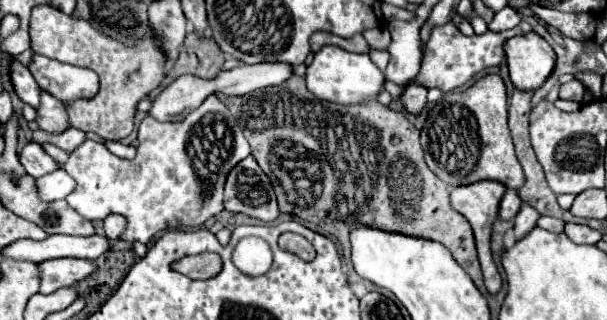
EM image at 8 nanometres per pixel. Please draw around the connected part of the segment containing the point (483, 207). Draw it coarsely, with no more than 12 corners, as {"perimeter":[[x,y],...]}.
{"perimeter":[[496,181],[454,187],[452,207],[474,229],[484,285],[502,287],[490,231],[506,191]]}

